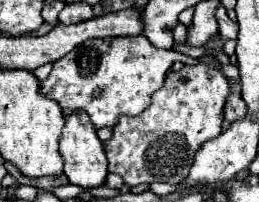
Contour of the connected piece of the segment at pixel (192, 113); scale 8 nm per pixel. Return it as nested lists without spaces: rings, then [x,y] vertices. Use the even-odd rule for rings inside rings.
[[[213,35],[205,49],[207,53],[199,57],[199,63],[185,65],[179,71],[167,73],[165,85],[153,93],[149,109],[137,117],[121,117],[113,127],[113,137],[103,143],[105,155],[109,159],[109,173],[127,171],[127,185],[173,181],[177,183],[189,173],[195,151],[209,139],[221,133],[223,107],[231,93],[229,79],[221,71],[221,63],[215,59],[213,51],[223,51],[225,37]]]

